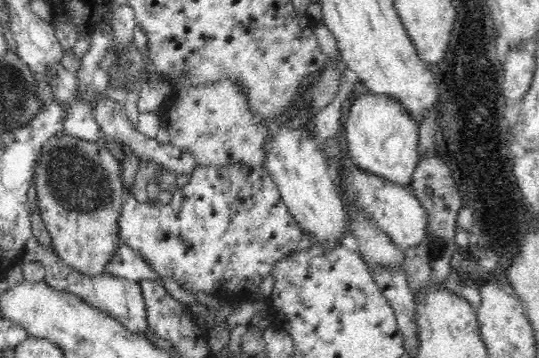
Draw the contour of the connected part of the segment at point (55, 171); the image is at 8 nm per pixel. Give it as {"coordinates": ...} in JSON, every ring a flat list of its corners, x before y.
{"coordinates":[[65,131,54,135,42,147,34,175,36,202,43,223,52,237,54,251,64,267,95,277,104,273,105,265,115,258,117,249,122,244,119,239,118,221,125,198,121,165,119,152,110,150,99,142,73,137]]}

